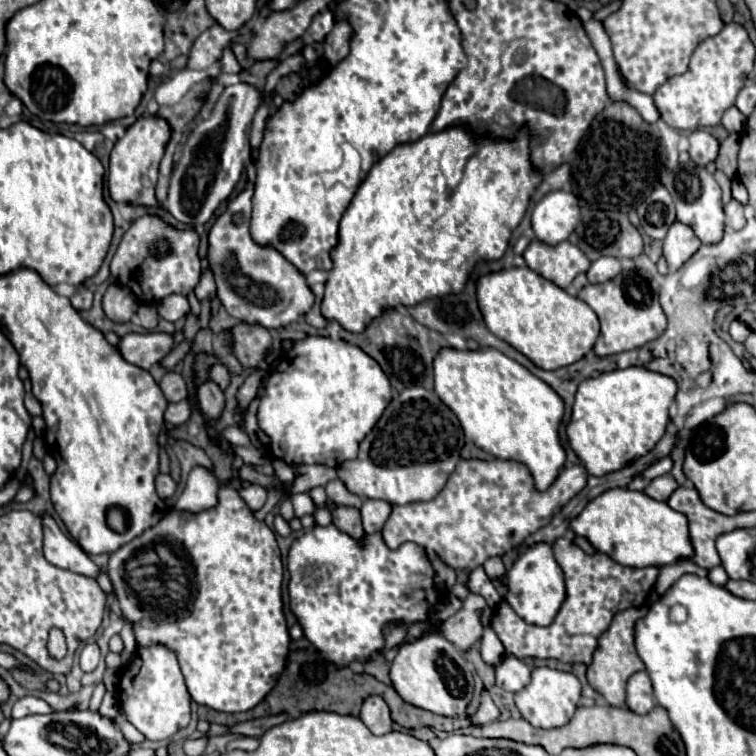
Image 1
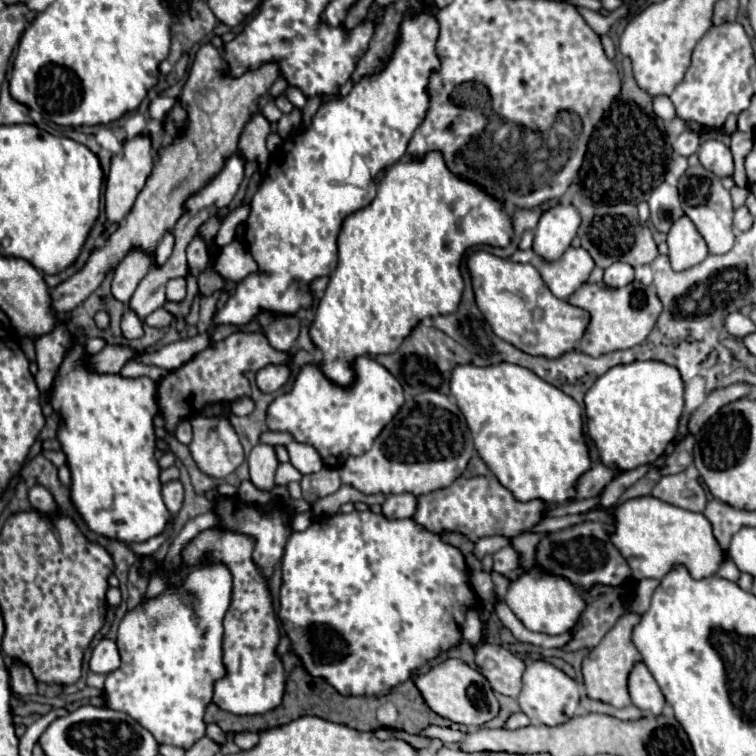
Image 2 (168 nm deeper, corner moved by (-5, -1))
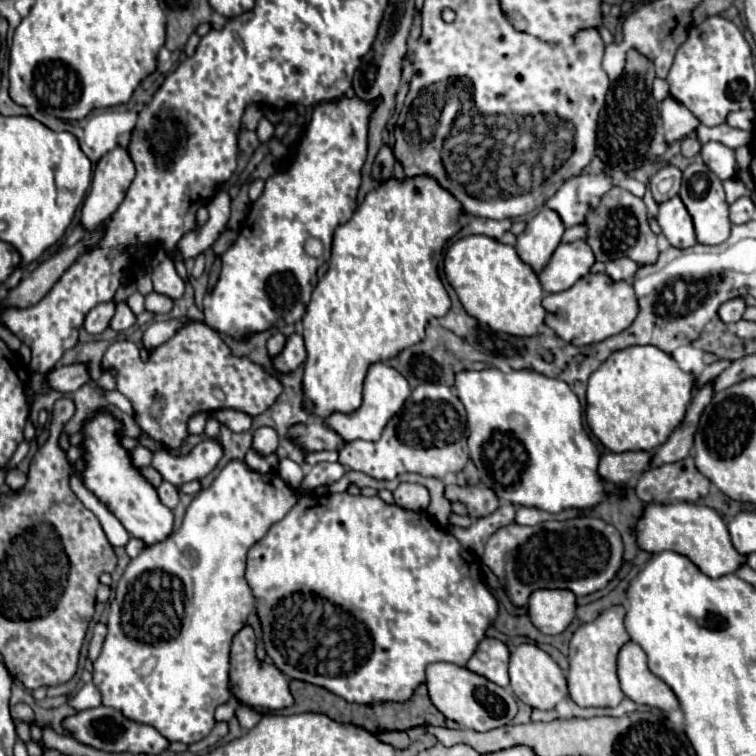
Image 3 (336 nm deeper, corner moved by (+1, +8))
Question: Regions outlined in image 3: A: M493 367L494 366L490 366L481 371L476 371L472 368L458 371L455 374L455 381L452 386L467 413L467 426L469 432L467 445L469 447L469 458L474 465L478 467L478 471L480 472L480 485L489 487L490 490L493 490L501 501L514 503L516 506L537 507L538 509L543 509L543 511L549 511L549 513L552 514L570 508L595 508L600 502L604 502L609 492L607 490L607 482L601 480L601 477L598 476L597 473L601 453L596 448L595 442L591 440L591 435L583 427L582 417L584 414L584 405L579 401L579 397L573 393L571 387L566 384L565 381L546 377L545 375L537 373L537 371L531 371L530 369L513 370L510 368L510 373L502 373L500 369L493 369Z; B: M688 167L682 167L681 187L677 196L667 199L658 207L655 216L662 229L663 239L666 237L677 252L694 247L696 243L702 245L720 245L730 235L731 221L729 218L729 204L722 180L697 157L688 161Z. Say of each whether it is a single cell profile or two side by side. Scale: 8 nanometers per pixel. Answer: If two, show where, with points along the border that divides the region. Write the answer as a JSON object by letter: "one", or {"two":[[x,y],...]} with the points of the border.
{"A":"one","B":{"two":[[677,196],[691,218],[695,239],[698,242]]}}

